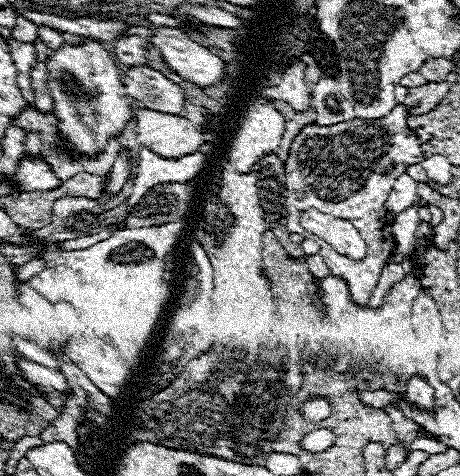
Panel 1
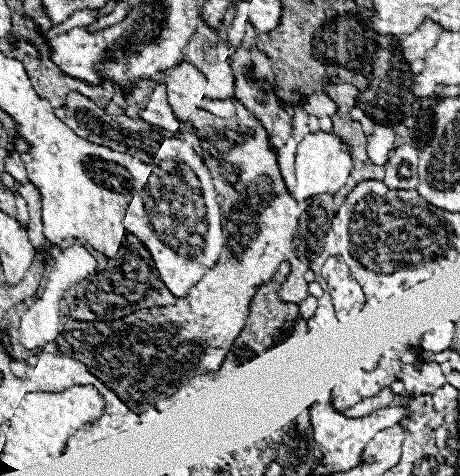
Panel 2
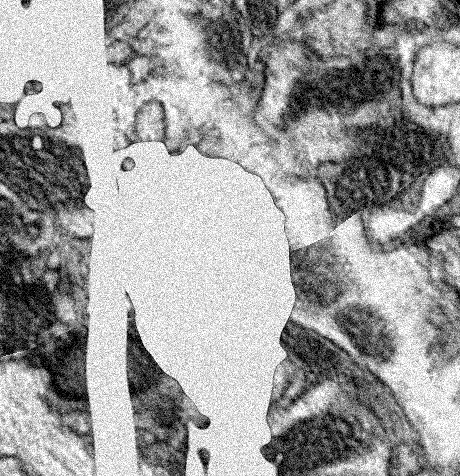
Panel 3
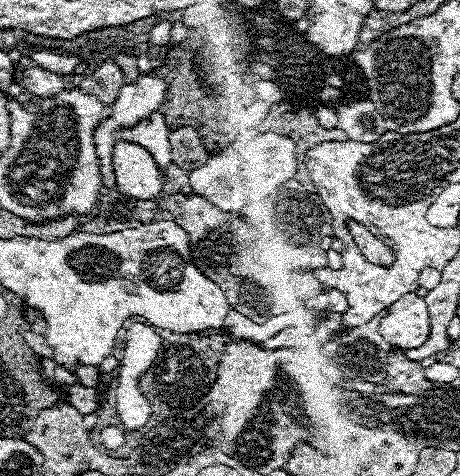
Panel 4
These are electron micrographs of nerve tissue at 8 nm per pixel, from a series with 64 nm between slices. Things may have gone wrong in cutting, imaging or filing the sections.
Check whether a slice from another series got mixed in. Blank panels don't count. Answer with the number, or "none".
none

